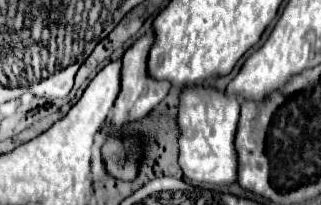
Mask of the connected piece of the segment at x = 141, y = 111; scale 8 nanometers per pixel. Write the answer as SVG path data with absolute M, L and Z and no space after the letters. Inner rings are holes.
M145 34L143 38L139 38L123 56L123 66L121 66L121 90L119 96L115 100L115 108L109 114L109 122L113 128L123 128L127 124L135 124L141 122L169 92L169 82L157 82L153 78L147 76L145 70L145 62L147 62L147 52L153 44L153 34Z

